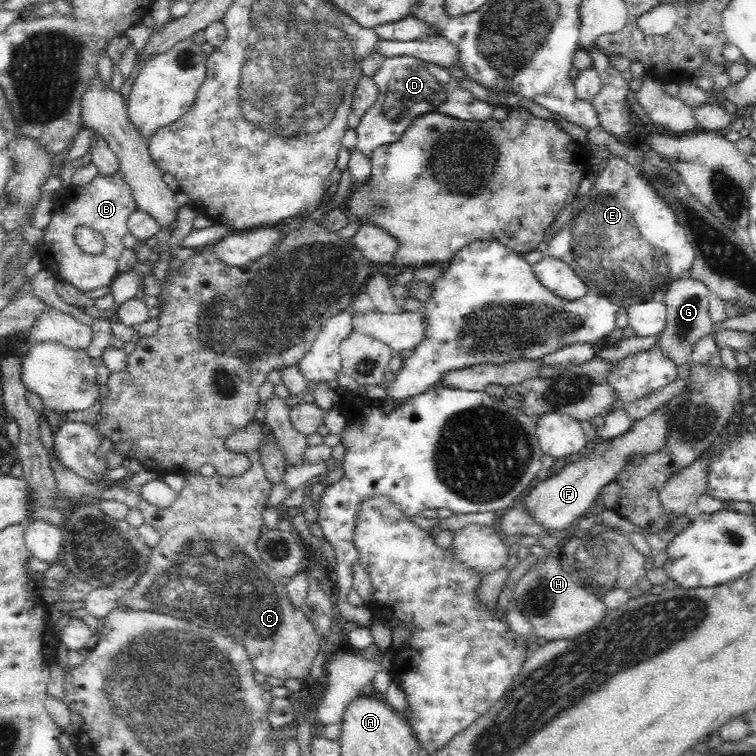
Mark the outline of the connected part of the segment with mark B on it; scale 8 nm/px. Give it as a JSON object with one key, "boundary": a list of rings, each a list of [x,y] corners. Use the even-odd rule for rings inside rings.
{"boundary":[[[120,172],[112,176],[98,174],[90,184],[86,186],[70,184],[64,196],[57,194],[55,197],[58,198],[58,202],[53,204],[53,217],[50,224],[43,230],[44,241],[38,250],[44,268],[52,272],[58,281],[70,282],[80,292],[85,293],[110,286],[120,274],[118,262],[122,252],[126,250],[122,240],[129,234],[127,222],[129,217],[137,211],[130,185],[126,184]],[[78,226],[86,226],[102,234],[105,243],[102,254],[93,256],[80,251],[74,241],[74,230]]]}

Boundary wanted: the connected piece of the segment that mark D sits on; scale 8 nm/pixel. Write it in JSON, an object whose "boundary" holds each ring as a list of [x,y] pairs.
{"boundary":[[[413,56],[385,57],[382,66],[371,79],[378,87],[378,98],[355,128],[357,141],[354,150],[365,158],[371,158],[371,152],[380,145],[400,140],[414,119],[430,112],[439,112],[451,118],[471,122],[482,122],[492,118],[494,106],[477,99],[470,91],[463,89],[457,81],[458,74],[446,67],[424,62]]]}

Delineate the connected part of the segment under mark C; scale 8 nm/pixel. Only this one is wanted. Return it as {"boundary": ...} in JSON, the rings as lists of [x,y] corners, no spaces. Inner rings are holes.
{"boundary":[[[255,460],[251,468],[238,477],[215,473],[210,478],[205,478],[200,472],[196,472],[185,478],[184,490],[177,494],[175,503],[166,510],[156,510],[155,506],[140,496],[137,508],[145,523],[156,529],[160,540],[149,550],[145,571],[132,588],[121,593],[116,607],[130,611],[149,610],[218,631],[223,637],[232,637],[245,645],[257,673],[283,681],[293,678],[302,681],[310,674],[314,657],[322,642],[302,610],[294,607],[290,601],[286,585],[281,583],[274,569],[259,555],[257,540],[263,524],[262,511],[273,486],[266,479],[262,464]]]}

